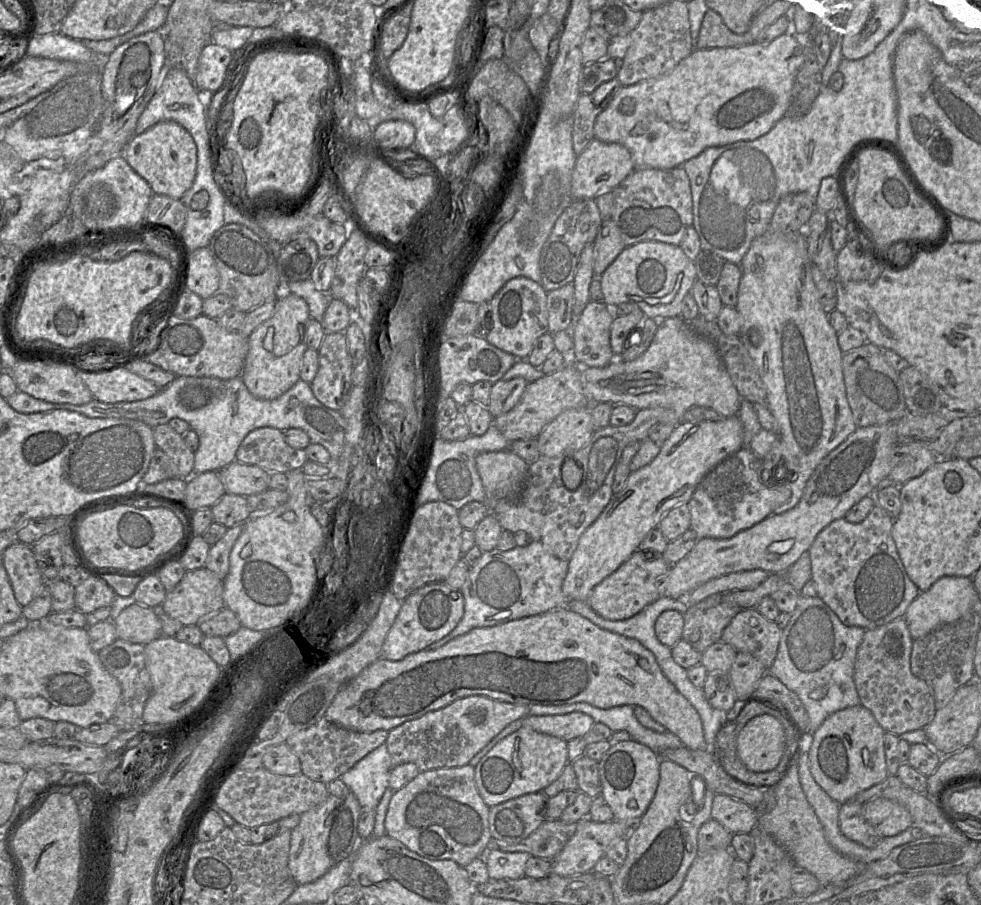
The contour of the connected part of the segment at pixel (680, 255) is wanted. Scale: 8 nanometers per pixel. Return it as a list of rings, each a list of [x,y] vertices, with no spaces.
[[[643,241],[625,247],[600,276],[600,283],[604,303],[610,308],[615,308],[623,303],[631,303],[637,305],[647,318],[665,320],[681,316],[682,301],[688,293],[691,293],[696,279],[694,262],[684,254],[678,245]]]

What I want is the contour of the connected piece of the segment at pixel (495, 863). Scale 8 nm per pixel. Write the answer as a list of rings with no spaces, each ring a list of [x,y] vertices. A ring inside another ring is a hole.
[[[489,848],[483,855],[490,880],[524,877],[526,862],[530,857],[526,852],[503,852],[496,848]]]

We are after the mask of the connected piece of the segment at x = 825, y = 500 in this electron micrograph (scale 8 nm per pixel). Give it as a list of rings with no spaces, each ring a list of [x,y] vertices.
[[[889,422],[882,425],[876,425],[876,426],[868,426],[868,427],[857,427],[856,430],[849,435],[845,441],[843,441],[838,447],[836,447],[834,450],[832,450],[823,460],[822,462],[817,466],[811,477],[806,483],[803,495],[798,502],[798,504],[782,513],[782,514],[771,514],[761,522],[755,524],[754,526],[743,530],[736,535],[732,536],[731,538],[726,539],[715,539],[715,538],[702,538],[697,541],[695,546],[692,548],[692,550],[679,562],[671,566],[671,569],[667,575],[667,577],[664,579],[662,583],[662,596],[670,597],[672,599],[679,599],[682,596],[688,596],[689,593],[691,593],[693,590],[695,590],[700,585],[708,582],[709,580],[721,577],[726,574],[730,573],[736,573],[736,572],[743,572],[743,571],[749,571],[749,570],[756,570],[761,569],[769,572],[770,574],[777,573],[777,574],[785,574],[786,571],[801,557],[801,555],[805,552],[808,552],[810,546],[814,542],[817,535],[830,523],[833,521],[844,518],[847,514],[847,512],[856,504],[858,503],[863,497],[868,495],[874,495],[874,492],[876,491],[876,487],[878,484],[887,478],[891,471],[891,459],[893,457],[893,452],[897,443],[897,425],[895,422]]]

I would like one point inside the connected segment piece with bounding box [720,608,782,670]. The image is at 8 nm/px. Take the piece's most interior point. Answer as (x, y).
(749, 631)

